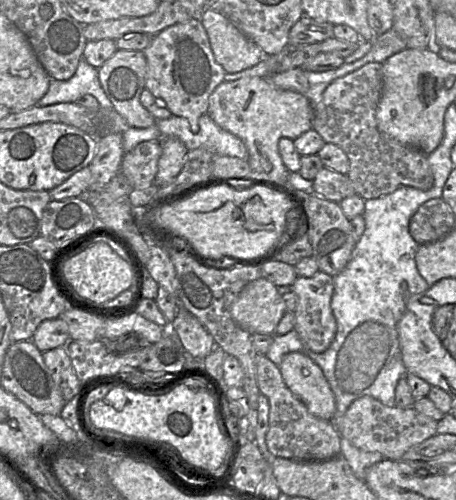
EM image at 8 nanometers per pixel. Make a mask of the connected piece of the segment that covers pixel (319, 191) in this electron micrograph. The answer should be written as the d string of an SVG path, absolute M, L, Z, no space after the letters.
M323 167L313 180L314 193L326 200L340 203L344 198L356 195L347 175Z

